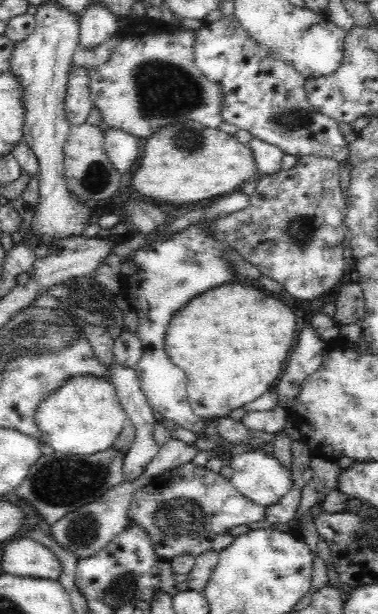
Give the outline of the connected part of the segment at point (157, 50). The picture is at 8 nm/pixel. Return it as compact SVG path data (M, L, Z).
M142 18L139 21L131 21L126 29L118 32L118 35L122 42L112 54L107 55L105 62L95 69L87 69L92 104L100 110L103 122L109 127L118 128L140 138L150 136L152 132L156 132L156 128L162 128L164 124L174 122L177 125L180 120L195 120L206 128L217 128L222 122L221 87L218 83L208 81L194 64L194 32L181 32L178 25L162 29L154 20Z

